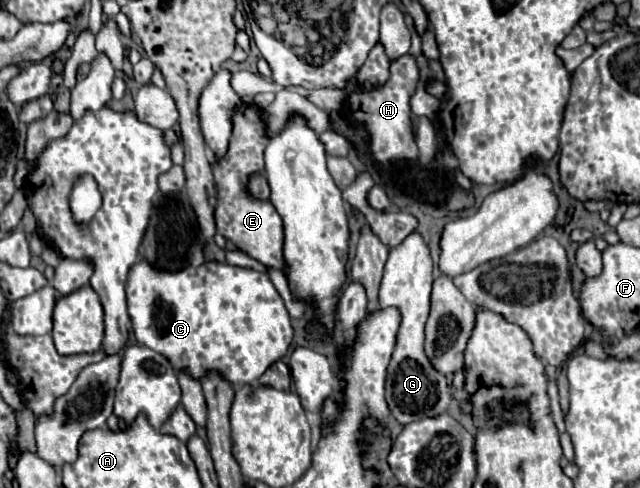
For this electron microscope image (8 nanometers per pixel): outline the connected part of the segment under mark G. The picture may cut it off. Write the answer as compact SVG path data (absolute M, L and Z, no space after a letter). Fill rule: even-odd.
M420 233L408 235L400 245L390 249L388 261L384 265L384 277L380 283L378 303L380 307L394 305L400 309L402 323L396 339L396 349L390 359L388 379L386 379L386 401L392 417L406 425L422 417L434 417L448 411L452 403L452 387L448 379L438 373L424 355L424 323L430 311L430 291L432 291L432 257L428 245Z

